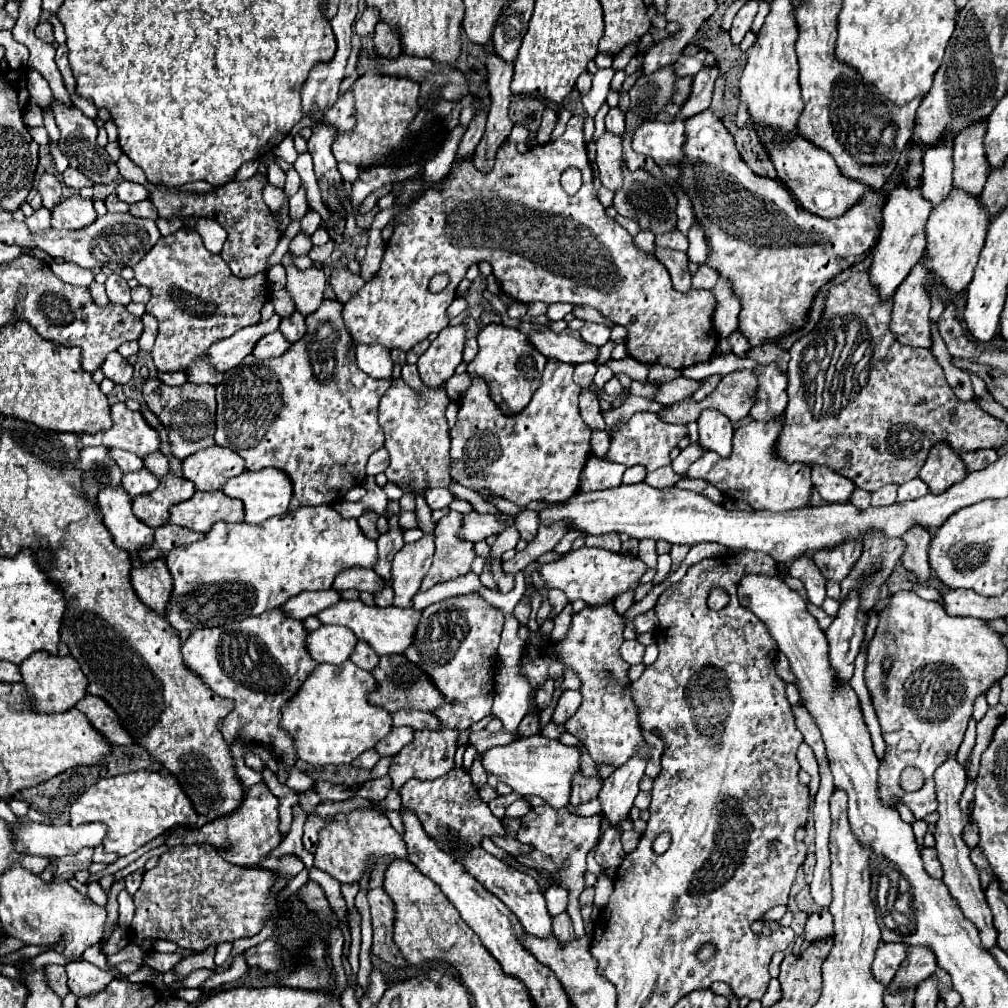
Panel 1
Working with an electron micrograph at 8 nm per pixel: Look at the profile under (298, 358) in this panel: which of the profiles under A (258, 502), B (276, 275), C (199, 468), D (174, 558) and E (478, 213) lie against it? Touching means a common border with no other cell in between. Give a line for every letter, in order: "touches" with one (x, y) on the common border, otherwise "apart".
A: touches (286, 474)
B: apart
C: touches (234, 452)
D: touches (309, 505)
E: touches (345, 326)

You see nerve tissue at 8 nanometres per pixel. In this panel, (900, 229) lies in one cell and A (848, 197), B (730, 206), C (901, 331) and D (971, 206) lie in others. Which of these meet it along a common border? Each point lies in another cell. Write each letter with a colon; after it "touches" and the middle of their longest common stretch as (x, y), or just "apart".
A: apart
B: touches (881, 224)
C: touches (906, 276)
D: touches (925, 231)

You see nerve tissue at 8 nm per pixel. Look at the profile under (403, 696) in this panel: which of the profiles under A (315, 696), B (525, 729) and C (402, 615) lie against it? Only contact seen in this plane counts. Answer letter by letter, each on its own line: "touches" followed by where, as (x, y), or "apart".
A: touches (373, 692)
B: apart
C: touches (392, 655)

